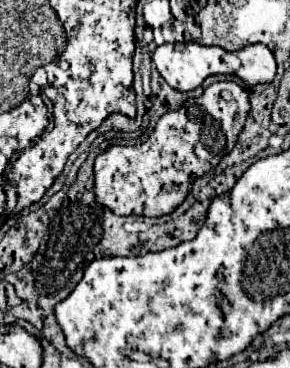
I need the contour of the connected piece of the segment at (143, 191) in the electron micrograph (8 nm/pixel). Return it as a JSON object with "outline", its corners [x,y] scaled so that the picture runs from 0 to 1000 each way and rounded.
{"outline":[[[745,223],[703,245],[690,266],[648,272],[621,299],[572,304],[531,342],[517,375],[483,397],[386,397],[379,408],[331,424],[324,440],[324,511],[331,543],[379,565],[393,582],[441,587],[566,587],[593,582],[648,533],[676,484],[717,473],[745,446],[807,402],[821,364],[841,348],[848,315],[862,304],[855,250],[814,223]]]}

